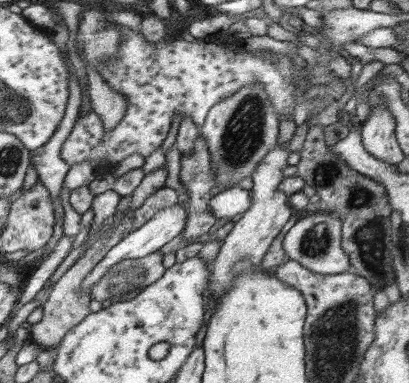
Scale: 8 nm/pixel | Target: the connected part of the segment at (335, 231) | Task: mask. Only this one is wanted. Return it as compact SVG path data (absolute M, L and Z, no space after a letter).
M317 212L300 219L286 233L283 248L291 260L298 261L307 270L324 274L336 275L351 270L350 260L342 247L342 221L331 218L327 212Z

